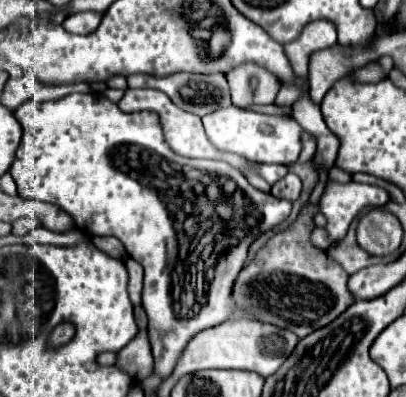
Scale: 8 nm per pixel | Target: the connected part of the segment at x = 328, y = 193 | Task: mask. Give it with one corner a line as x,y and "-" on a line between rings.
327,181
319,201
319,209
327,219
325,229
331,243
339,243
345,237
349,223
359,215
363,207
383,207
387,201
389,193
383,187
357,181

